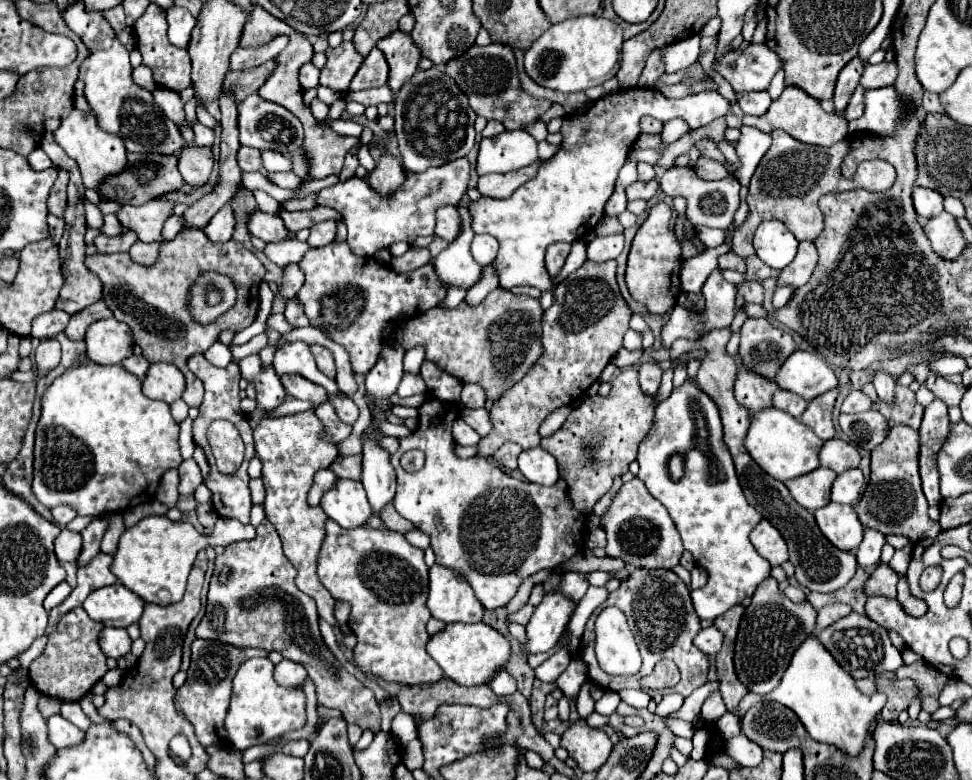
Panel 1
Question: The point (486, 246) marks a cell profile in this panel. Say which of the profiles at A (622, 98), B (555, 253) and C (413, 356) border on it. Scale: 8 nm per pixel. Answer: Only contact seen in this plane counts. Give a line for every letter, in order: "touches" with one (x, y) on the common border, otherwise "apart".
A: touches (496, 241)
B: apart
C: apart

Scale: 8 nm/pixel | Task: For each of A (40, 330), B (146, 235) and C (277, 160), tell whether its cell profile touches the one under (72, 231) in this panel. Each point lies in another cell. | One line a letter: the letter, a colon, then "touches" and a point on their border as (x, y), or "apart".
A: touches (63, 309)
B: apart
C: apart

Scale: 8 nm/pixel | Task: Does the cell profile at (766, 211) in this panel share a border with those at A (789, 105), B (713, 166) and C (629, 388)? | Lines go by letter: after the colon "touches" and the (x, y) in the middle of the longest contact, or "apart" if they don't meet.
A: touches (806, 142)
B: apart
C: apart

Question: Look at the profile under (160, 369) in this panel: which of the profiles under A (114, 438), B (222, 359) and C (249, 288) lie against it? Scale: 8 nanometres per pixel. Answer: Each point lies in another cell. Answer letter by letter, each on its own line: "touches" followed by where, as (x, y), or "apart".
A: touches (149, 397)
B: apart
C: touches (178, 369)

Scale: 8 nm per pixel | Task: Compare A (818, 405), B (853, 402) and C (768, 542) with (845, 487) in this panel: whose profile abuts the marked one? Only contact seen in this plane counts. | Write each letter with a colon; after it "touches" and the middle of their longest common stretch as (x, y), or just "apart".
A: apart
B: apart
C: apart

